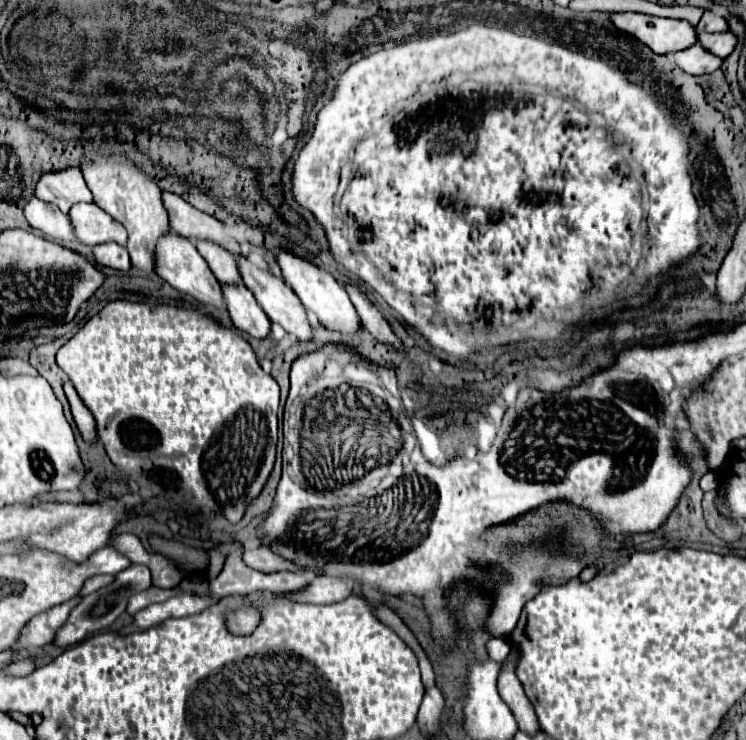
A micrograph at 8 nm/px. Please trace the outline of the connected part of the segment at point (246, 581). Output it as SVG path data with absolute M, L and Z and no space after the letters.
M232 553L222 573L210 581L210 589L218 593L218 597L226 595L246 595L254 591L272 591L272 593L286 593L294 589L302 589L310 581L308 575L292 573L292 571L278 571L278 573L260 573L250 569L242 563L238 553Z

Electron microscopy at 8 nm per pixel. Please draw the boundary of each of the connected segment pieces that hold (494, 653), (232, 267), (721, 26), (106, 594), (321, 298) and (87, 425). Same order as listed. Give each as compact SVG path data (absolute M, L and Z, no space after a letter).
M492 638L487 642L486 650L491 659L503 662L510 651L510 644L505 639Z
M196 241L196 247L198 247L200 255L206 259L206 263L210 265L218 283L222 283L222 285L240 285L242 283L240 267L228 251L224 251L218 245L210 245L210 241Z
M704 11L702 21L698 23L698 29L706 31L706 33L724 33L724 31L728 31L728 25L726 25L726 21L722 17L718 17L718 15L710 13L710 11Z
M130 565L128 569L124 569L122 573L118 573L110 585L102 587L100 591L96 591L92 595L86 595L82 599L82 603L72 609L72 613L70 613L68 621L64 623L64 627L58 629L54 645L58 645L58 647L70 647L70 645L76 645L76 643L84 641L92 633L98 633L98 631L110 627L126 611L128 599L132 595L136 595L136 593L146 591L148 587L150 587L150 569L146 565Z
M286 251L278 253L278 265L282 269L284 281L298 295L302 305L318 317L318 323L322 327L326 327L328 331L338 333L342 337L344 345L352 345L350 341L352 341L354 335L358 335L362 331L362 325L360 325L360 319L358 319L358 313L356 313L354 305L348 299L346 289L340 283L336 283L336 279L328 271L322 271L316 265L312 265L312 263L304 261L304 259L298 259L298 257L294 257L294 255L286 253Z
M70 381L64 383L64 393L66 393L68 401L70 401L72 415L74 415L74 421L76 421L76 425L78 425L82 437L84 437L86 441L96 441L94 417L92 417L92 413L86 409L86 405L82 405L82 401L80 401L80 397L78 397L78 393L76 393L76 389L74 389L74 385L72 385Z

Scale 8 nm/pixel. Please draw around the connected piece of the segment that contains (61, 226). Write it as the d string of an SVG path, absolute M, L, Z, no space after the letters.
M32 197L24 213L26 213L30 227L42 231L48 239L62 243L62 245L78 243L70 217L64 215L60 209L54 209L54 205L46 205L44 201L38 201L36 197Z

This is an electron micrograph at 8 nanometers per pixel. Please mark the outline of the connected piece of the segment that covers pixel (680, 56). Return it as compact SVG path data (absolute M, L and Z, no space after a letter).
M698 43L688 47L688 49L682 49L682 51L676 51L670 55L670 59L686 73L690 75L706 75L706 73L714 73L722 59L718 57L710 57L710 53L706 53L706 49L702 49Z

